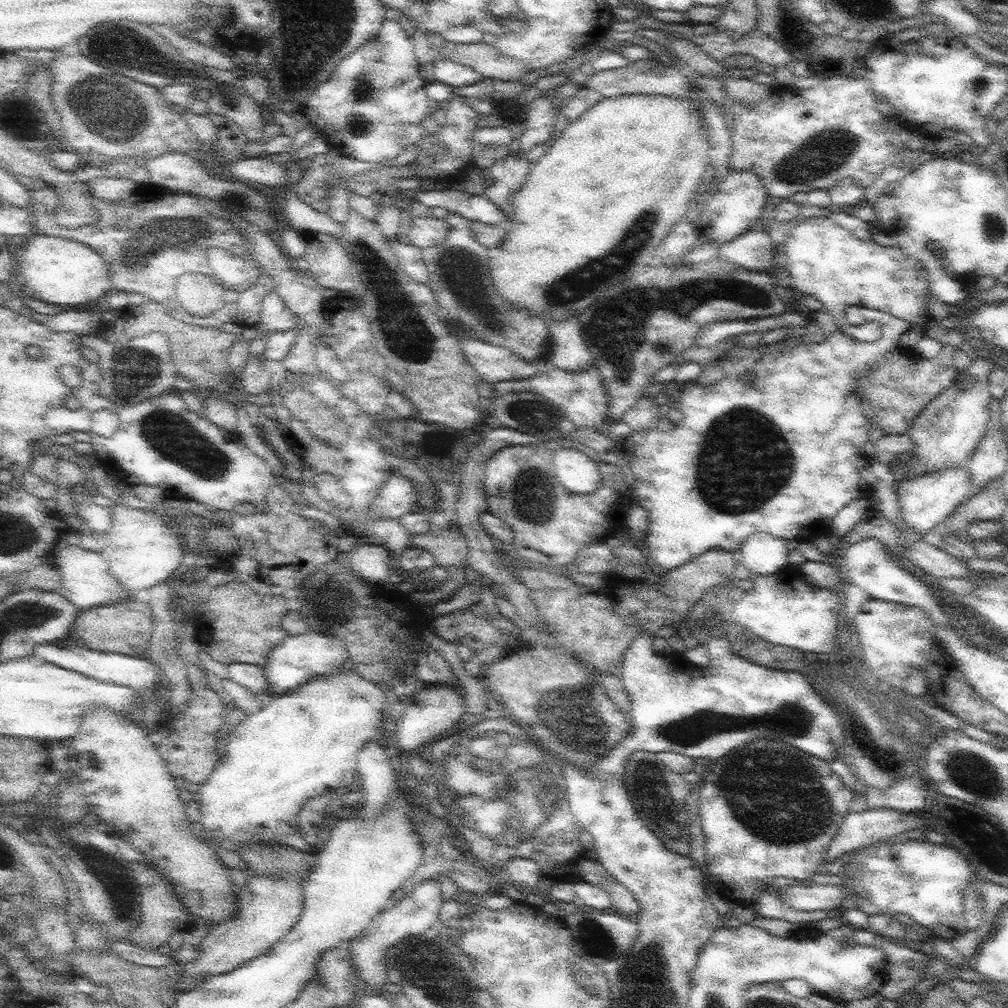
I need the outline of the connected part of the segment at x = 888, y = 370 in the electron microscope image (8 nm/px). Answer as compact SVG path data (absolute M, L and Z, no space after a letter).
M944 343L938 356L927 359L916 351L902 350L899 347L876 361L870 371L860 377L861 395L871 405L870 416L874 426L884 430L885 434L908 432L912 420L926 408L928 402L954 384L959 373L953 361L956 351L956 347Z

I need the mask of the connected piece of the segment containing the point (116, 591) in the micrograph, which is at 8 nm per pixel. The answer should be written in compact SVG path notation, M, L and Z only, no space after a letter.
M65 546L58 551L58 568L61 571L61 582L59 592L63 594L72 604L76 604L83 612L94 609L102 604L130 600L124 586L116 581L110 573L109 565L100 552L94 552L78 546Z

